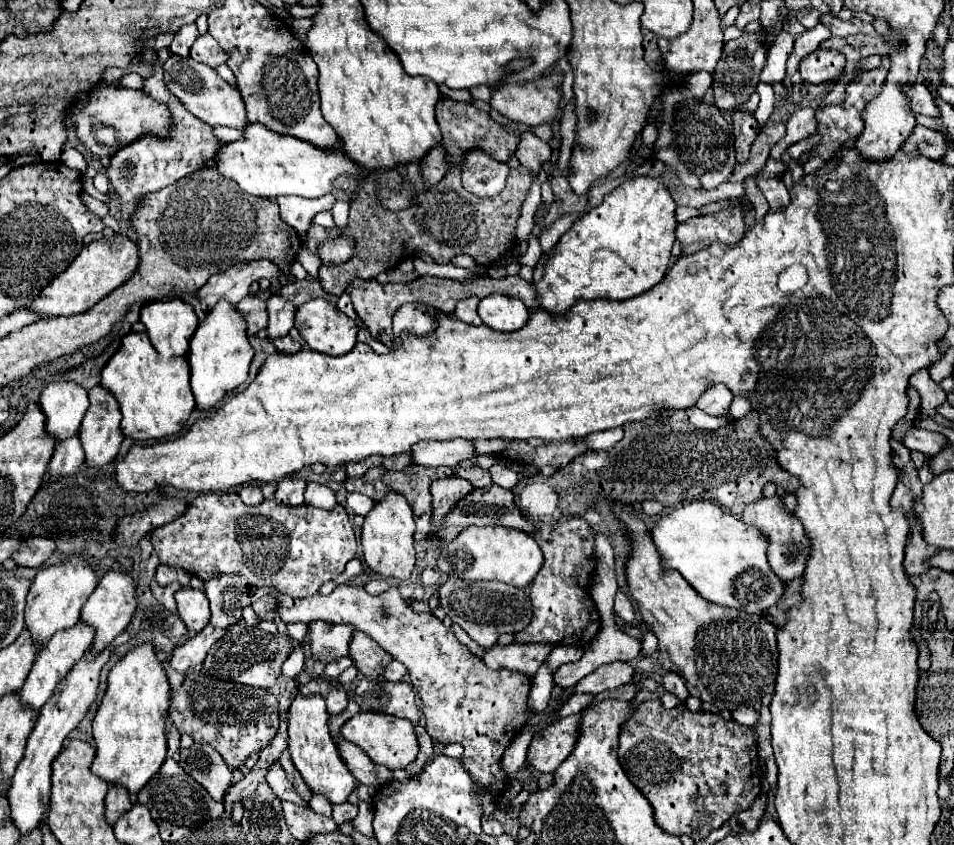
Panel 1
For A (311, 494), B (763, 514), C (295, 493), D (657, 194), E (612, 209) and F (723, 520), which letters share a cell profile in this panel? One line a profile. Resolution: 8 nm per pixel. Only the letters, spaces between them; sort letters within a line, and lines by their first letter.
A
B
C
D E
F

